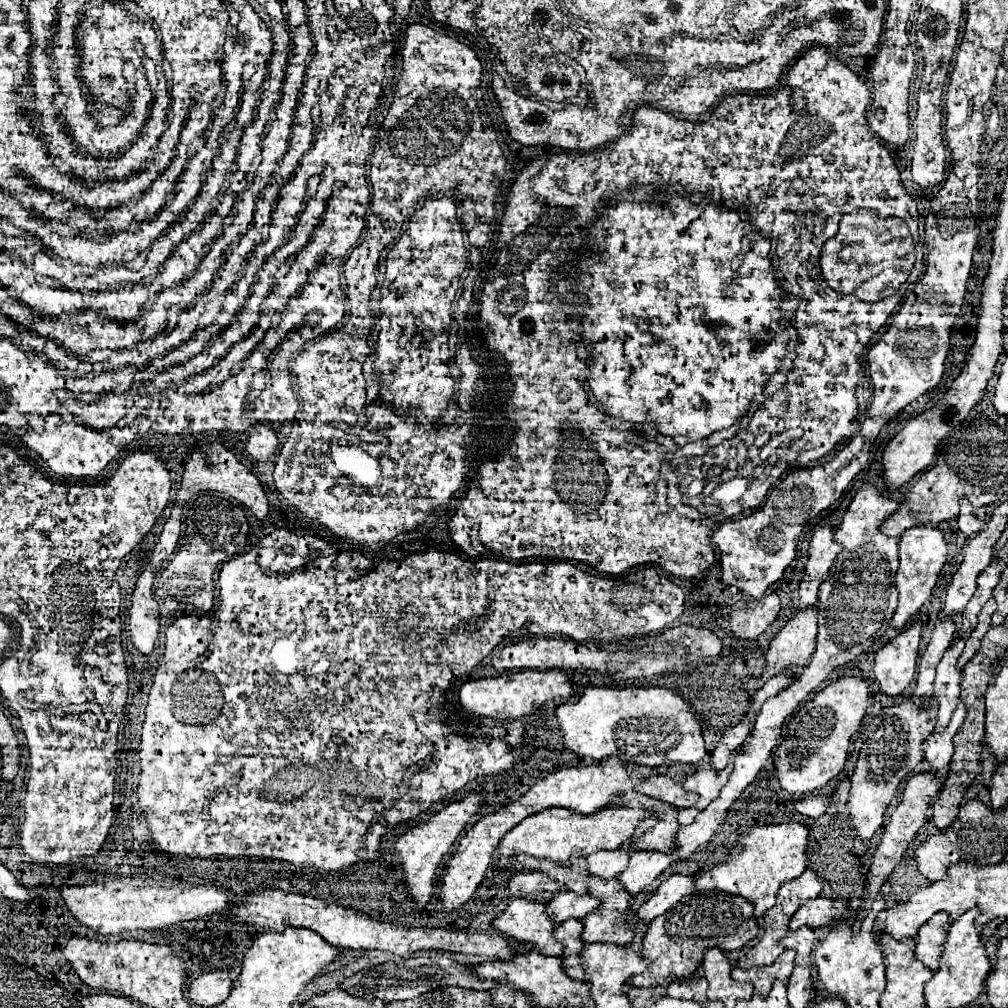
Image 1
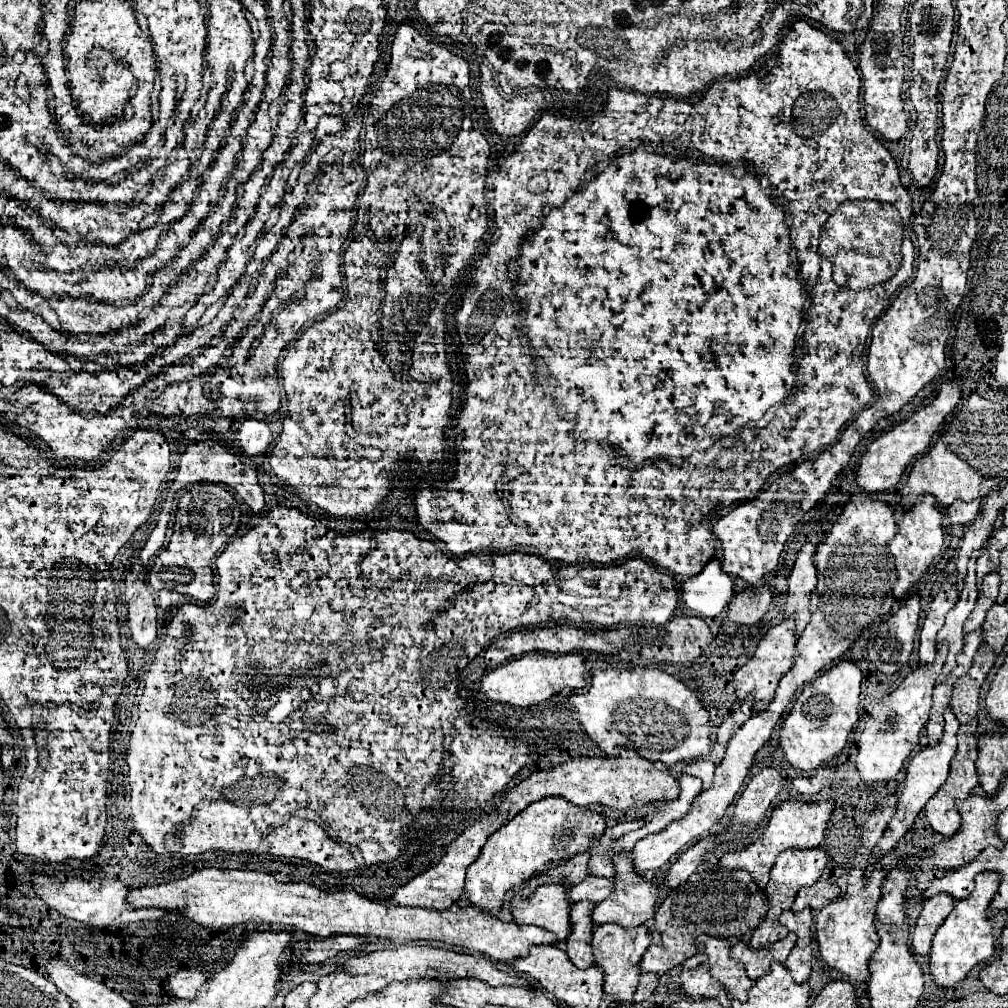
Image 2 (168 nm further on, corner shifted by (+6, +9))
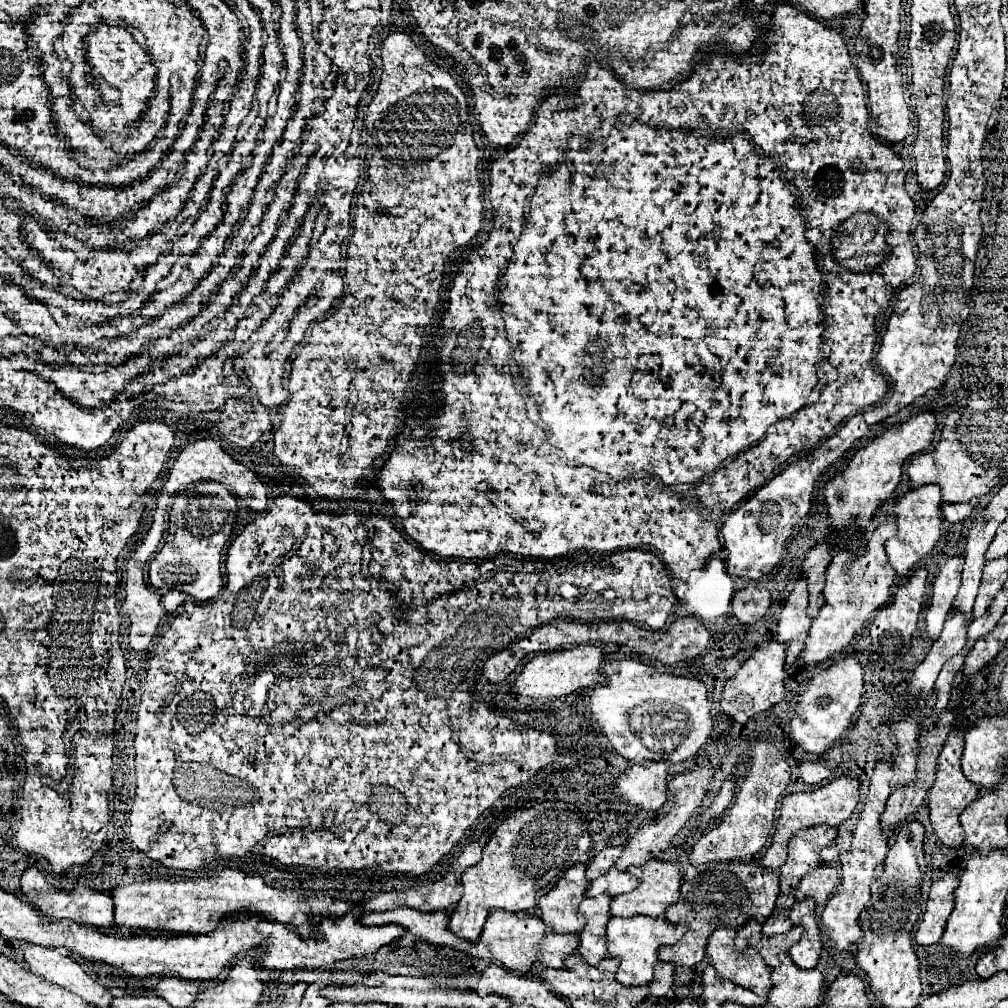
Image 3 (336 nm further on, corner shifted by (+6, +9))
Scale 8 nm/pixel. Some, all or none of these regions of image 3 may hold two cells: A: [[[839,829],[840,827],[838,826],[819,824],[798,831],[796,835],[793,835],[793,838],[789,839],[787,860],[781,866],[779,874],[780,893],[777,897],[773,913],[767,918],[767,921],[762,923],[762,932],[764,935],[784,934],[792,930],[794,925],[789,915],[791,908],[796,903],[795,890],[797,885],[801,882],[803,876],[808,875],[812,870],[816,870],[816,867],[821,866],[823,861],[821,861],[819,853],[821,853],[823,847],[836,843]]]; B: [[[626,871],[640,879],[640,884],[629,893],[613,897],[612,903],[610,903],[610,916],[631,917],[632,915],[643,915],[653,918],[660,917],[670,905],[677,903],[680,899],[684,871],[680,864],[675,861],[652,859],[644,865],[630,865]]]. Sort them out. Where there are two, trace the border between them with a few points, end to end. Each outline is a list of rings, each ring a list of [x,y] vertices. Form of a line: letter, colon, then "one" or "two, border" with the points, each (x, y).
A: one
B: one

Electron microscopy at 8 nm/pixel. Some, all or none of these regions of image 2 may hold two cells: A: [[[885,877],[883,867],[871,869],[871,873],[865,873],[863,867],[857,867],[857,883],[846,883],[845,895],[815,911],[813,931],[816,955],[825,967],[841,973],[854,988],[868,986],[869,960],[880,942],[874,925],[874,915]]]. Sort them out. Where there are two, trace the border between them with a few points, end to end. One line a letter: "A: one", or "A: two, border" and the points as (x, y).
A: one

